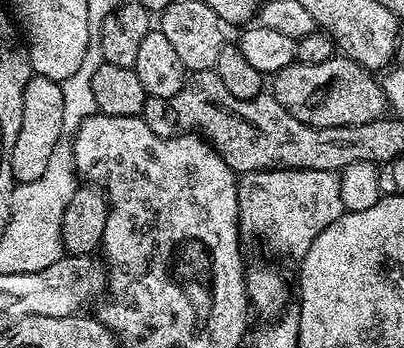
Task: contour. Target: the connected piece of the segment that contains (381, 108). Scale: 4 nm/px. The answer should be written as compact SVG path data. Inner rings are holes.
M336 56L325 60L325 64L301 64L292 62L284 70L274 75L276 82L274 97L279 99L283 107L297 120L301 120L310 126L360 126L369 124L373 120L384 117L388 113L388 100L383 92L380 79L370 70L364 70L362 66L346 56Z

